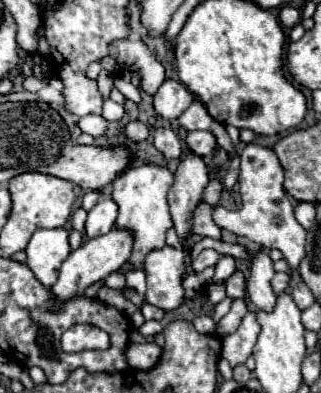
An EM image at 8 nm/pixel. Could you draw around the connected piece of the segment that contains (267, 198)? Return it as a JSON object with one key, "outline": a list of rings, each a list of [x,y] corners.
{"outline":[[[247,144],[241,152],[241,172],[239,186],[243,194],[243,206],[237,212],[228,213],[226,209],[214,208],[213,220],[223,230],[229,230],[237,236],[245,236],[251,242],[267,248],[281,250],[291,268],[299,268],[299,262],[305,256],[305,230],[295,220],[291,200],[283,190],[283,168],[271,148],[263,148],[257,144]]]}

